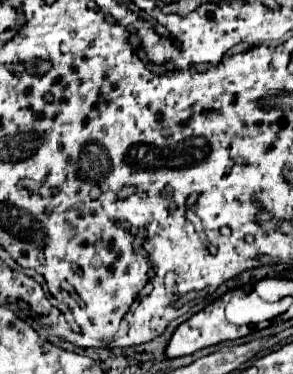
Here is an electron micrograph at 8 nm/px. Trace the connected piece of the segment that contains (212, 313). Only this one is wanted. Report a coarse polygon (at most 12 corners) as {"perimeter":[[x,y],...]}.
{"perimeter":[[226,292],[174,330],[166,358],[250,334],[226,320]]}

